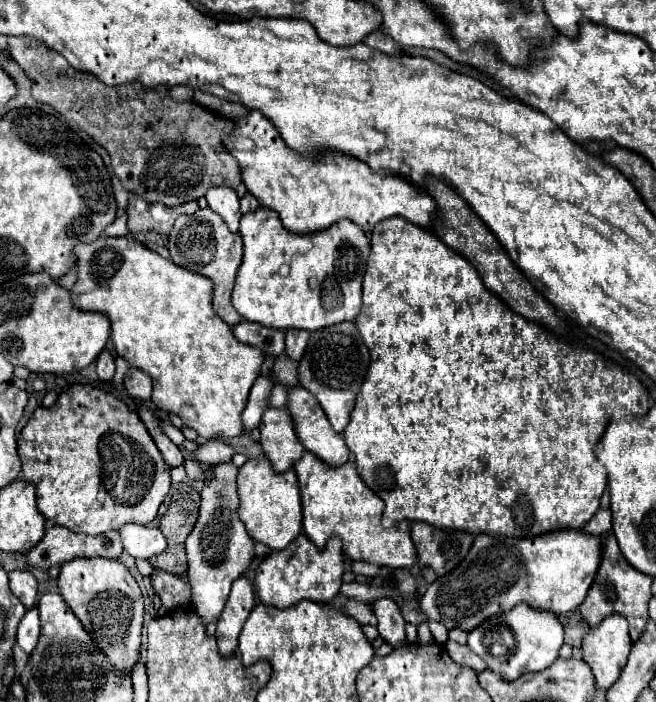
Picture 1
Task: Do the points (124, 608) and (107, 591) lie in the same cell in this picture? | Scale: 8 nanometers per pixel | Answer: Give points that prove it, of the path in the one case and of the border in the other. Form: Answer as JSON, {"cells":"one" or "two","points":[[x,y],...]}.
{"cells":"one","points":[[119,597]]}

